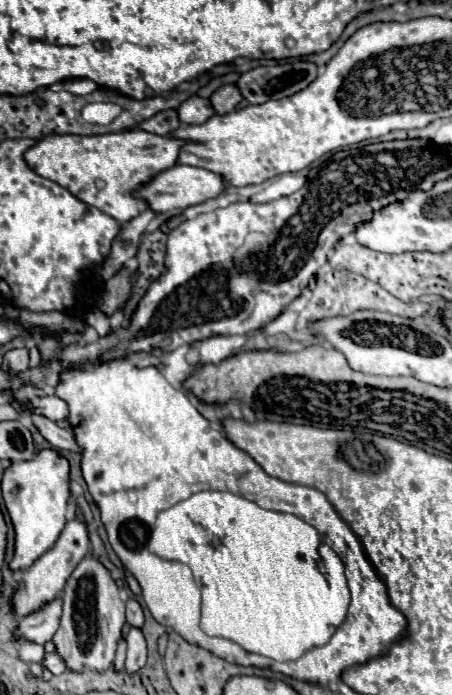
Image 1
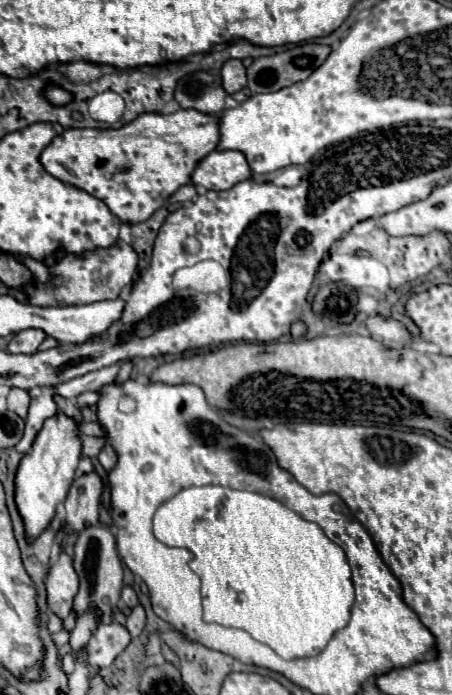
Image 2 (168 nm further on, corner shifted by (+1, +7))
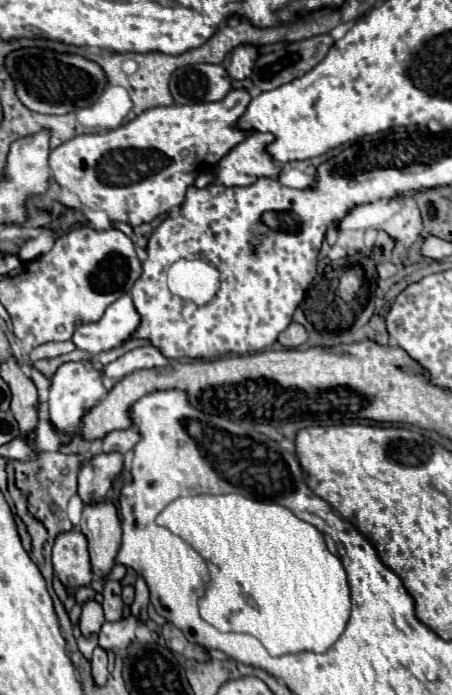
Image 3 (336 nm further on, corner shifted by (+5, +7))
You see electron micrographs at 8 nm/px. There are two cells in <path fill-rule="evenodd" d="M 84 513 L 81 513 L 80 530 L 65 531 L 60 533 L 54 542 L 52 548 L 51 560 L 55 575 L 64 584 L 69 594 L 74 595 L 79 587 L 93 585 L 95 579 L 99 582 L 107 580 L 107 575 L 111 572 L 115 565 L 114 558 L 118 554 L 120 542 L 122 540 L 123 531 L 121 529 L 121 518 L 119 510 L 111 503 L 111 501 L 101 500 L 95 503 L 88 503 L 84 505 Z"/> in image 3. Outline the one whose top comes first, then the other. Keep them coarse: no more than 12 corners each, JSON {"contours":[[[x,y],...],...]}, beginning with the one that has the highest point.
{"contours":[[[111,501],[84,505],[80,531],[99,582],[115,565],[123,531]],[[60,533],[52,548],[55,575],[69,594],[93,585],[88,541]]]}

